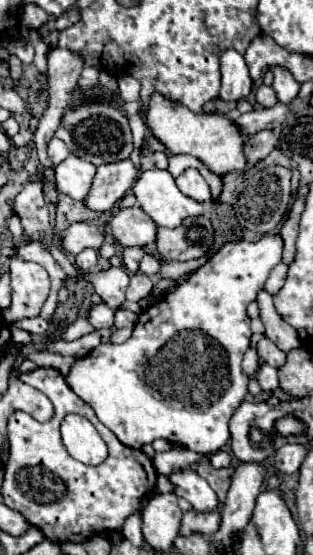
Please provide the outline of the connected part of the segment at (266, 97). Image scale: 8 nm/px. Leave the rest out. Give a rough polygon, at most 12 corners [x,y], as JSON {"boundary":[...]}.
{"boundary":[[257,86],[255,98],[261,106],[277,104],[271,86]]}

